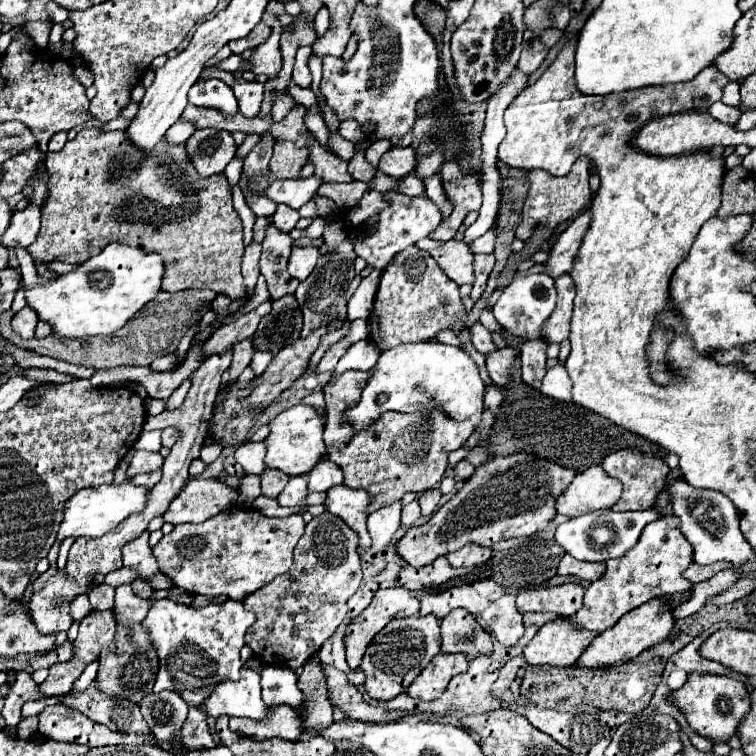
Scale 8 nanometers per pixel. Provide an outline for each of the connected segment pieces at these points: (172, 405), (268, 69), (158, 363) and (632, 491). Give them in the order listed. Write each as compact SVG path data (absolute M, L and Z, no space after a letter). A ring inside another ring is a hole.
M185 380L185 382L183 382L183 384L173 392L173 396L171 396L171 400L169 400L169 404L167 404L165 408L169 408L169 410L179 408L179 404L183 404L183 400L185 400L185 394L187 394L189 386L191 386L191 382L189 382L189 380Z
M263 14L261 22L271 27L271 36L269 36L269 40L259 44L251 52L251 58L249 58L251 68L249 70L255 74L265 74L269 78L275 78L277 72L281 70L281 64L283 64L283 58L279 52L279 38L281 38L283 31L278 17L272 14Z
M177 354L163 356L163 358L159 358L159 360L155 360L155 362L151 364L153 370L171 370L171 368L175 368L175 366L177 366Z
M631 448L617 450L617 452L609 454L601 466L603 466L603 470L609 476L617 478L623 484L623 496L611 508L615 512L621 512L621 510L649 510L649 508L653 508L659 492L665 486L665 476L671 471L661 458L651 454L643 454L637 448L635 450L631 450Z

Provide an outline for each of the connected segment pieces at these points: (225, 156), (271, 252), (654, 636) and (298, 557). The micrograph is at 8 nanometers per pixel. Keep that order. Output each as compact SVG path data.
M195 130L187 140L187 154L201 178L221 174L237 152L237 144L227 130Z
M273 224L267 228L267 236L263 240L263 254L261 254L261 274L267 280L271 300L277 300L285 294L293 294L297 288L297 280L287 272L287 260L291 254L293 238Z
M651 600L631 612L627 612L613 628L605 630L603 634L597 634L595 640L585 648L585 652L581 654L581 658L575 662L575 666L579 668L607 668L613 664L625 664L627 660L639 656L643 650L663 642L669 632L673 628L673 616L671 610L667 610L667 606L661 600Z
M323 512L305 526L289 572L243 600L243 606L257 616L245 644L263 664L301 668L345 620L347 600L357 592L363 578L357 544L359 536L339 516Z

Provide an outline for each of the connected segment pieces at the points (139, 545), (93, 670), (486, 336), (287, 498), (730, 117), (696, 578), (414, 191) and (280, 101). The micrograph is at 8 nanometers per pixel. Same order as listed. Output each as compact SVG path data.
M147 530L141 536L133 538L129 544L125 544L125 548L123 548L123 566L137 570L143 580L149 580L151 574L155 574L159 570L157 562L153 560L153 554L151 554L149 532Z
M99 658L91 662L74 683L71 691L83 691L96 678L99 666Z
M475 324L471 328L471 342L477 348L477 352L481 352L485 356L487 356L487 352L493 352L493 348L497 348L491 338L491 332L487 332L481 324Z
M305 476L289 478L289 484L277 496L281 506L305 506L305 504L325 504L327 494L323 492L309 492Z
M723 102L711 104L707 112L709 112L715 120L719 120L719 122L723 122L723 124L737 124L737 120L739 120L739 116L741 116L741 110L739 110L739 108L727 106L727 104L723 104Z
M695 562L685 570L685 578L691 580L691 582L703 582L703 580L709 580L713 578L717 572L729 568L729 564L725 562L717 562L717 564L711 564L711 566L697 566Z
M409 174L409 176L401 178L401 180L399 180L399 184L397 184L397 186L393 186L391 190L397 190L397 192L407 194L407 196L421 196L421 194L425 192L425 186L423 186L423 182L421 182L417 176Z
M281 94L281 96L275 100L275 104L273 104L271 118L273 118L275 122L283 120L283 118L289 114L289 110L291 110L293 106L295 106L295 100L293 100L289 94Z

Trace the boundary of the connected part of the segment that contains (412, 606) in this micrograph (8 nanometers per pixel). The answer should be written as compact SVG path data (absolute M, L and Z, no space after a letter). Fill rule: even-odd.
M387 588L387 590L377 590L373 596L373 602L357 616L349 622L347 630L345 630L345 654L347 654L347 664L351 670L359 670L361 658L365 654L365 648L371 644L373 636L385 628L393 618L407 618L407 616L415 616L419 612L417 606L417 598L411 596L409 590L405 588Z

